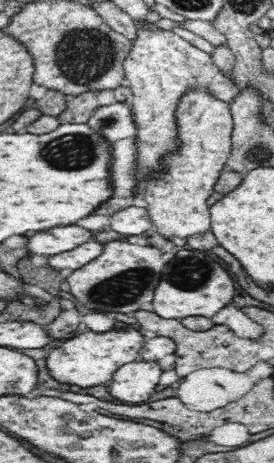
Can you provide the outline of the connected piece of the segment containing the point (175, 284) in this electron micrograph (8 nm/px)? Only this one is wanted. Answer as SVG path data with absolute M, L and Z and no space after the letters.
M191 248L181 249L174 257L164 265L161 280L157 284L153 295L153 312L161 318L181 319L188 316L205 316L212 318L227 306L233 298L235 292L235 278L232 278L226 269L219 262L215 261L215 257L211 257L209 253L201 250L193 250Z

